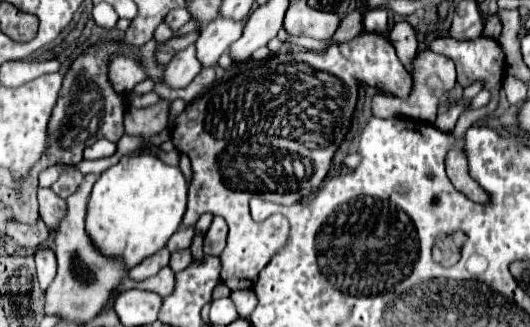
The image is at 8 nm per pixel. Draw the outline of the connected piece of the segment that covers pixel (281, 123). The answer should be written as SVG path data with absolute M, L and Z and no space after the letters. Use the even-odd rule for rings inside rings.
M362 32L350 42L330 44L322 52L278 52L256 68L214 82L176 116L170 134L172 142L192 162L188 210L182 228L194 226L202 212L222 216L228 222L230 232L222 252L220 276L230 290L252 288L258 272L288 242L288 220L272 216L256 224L248 212L250 198L260 196L290 206L320 186L334 150L350 128L358 82L398 92L398 96L408 96L412 90L410 74L398 60L392 42L382 34ZM280 132L306 132L306 142Z

